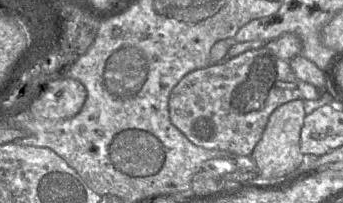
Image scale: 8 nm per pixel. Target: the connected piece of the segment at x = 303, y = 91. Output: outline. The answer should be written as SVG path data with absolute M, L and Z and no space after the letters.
M263 47L248 50L226 63L190 72L170 94L170 121L195 145L226 150L234 156L250 156L270 115L279 106L296 99L325 100L320 90L296 77L289 61Z

